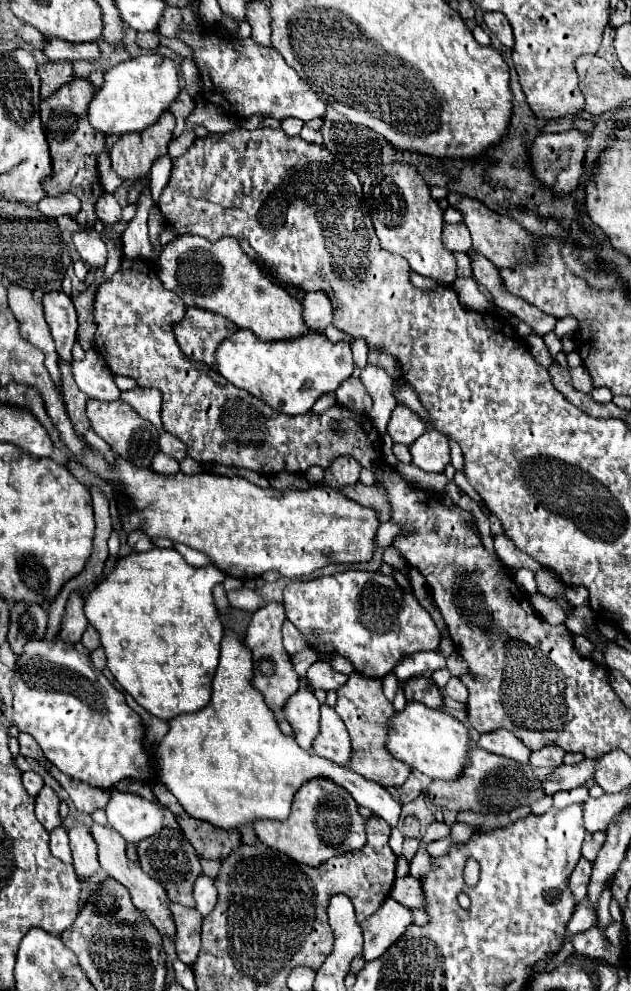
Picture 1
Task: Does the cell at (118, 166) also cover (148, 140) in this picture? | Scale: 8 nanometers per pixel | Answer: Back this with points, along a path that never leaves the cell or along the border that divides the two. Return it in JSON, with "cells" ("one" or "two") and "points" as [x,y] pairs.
{"cells":"one","points":[[126,167],[141,148]]}

